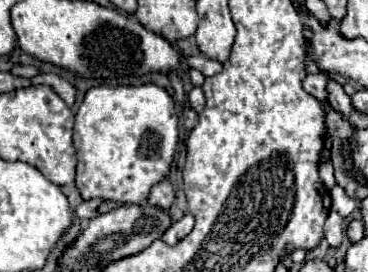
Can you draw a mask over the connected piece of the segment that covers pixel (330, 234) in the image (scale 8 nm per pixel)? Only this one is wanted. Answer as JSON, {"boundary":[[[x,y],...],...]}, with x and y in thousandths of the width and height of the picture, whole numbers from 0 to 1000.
{"boundary":[[[899,776],[894,798],[889,798],[889,813],[883,813],[883,879],[889,879],[894,908],[899,908],[899,915],[916,915],[916,908],[927,901],[932,871],[938,871],[932,805],[927,805],[910,776]]]}

